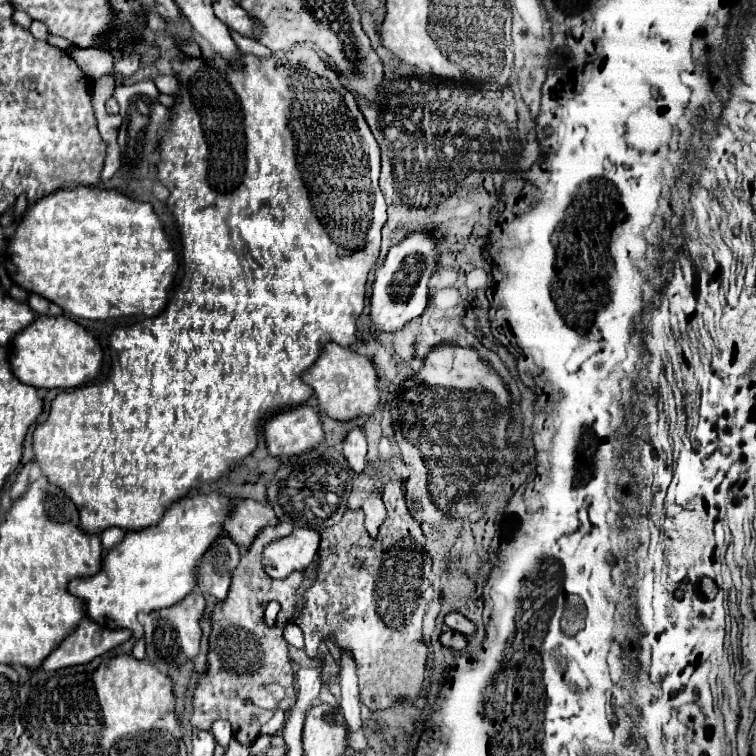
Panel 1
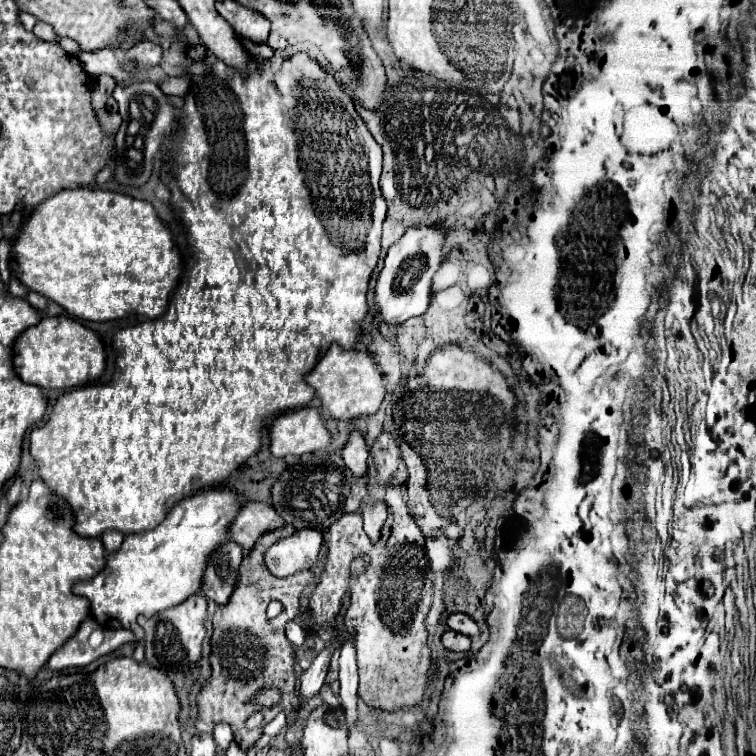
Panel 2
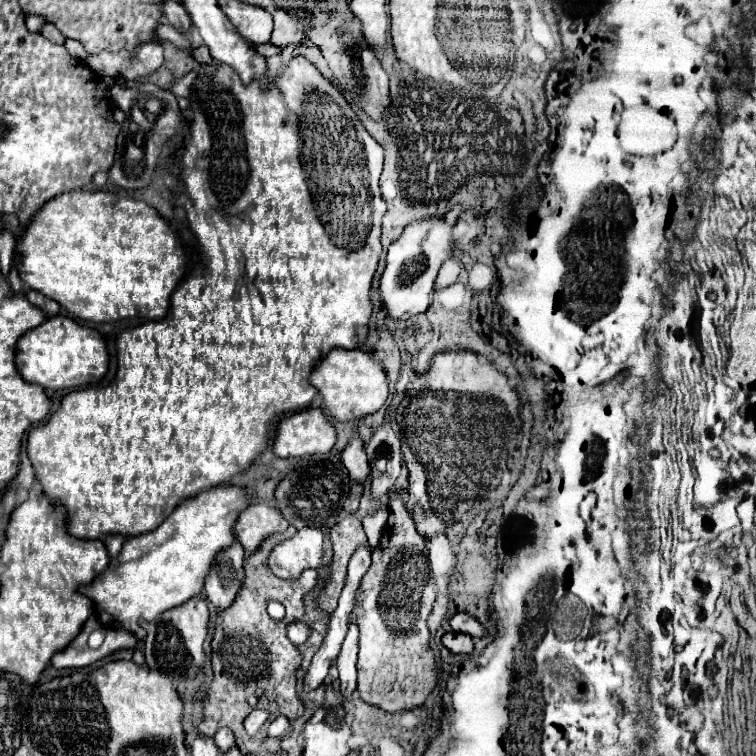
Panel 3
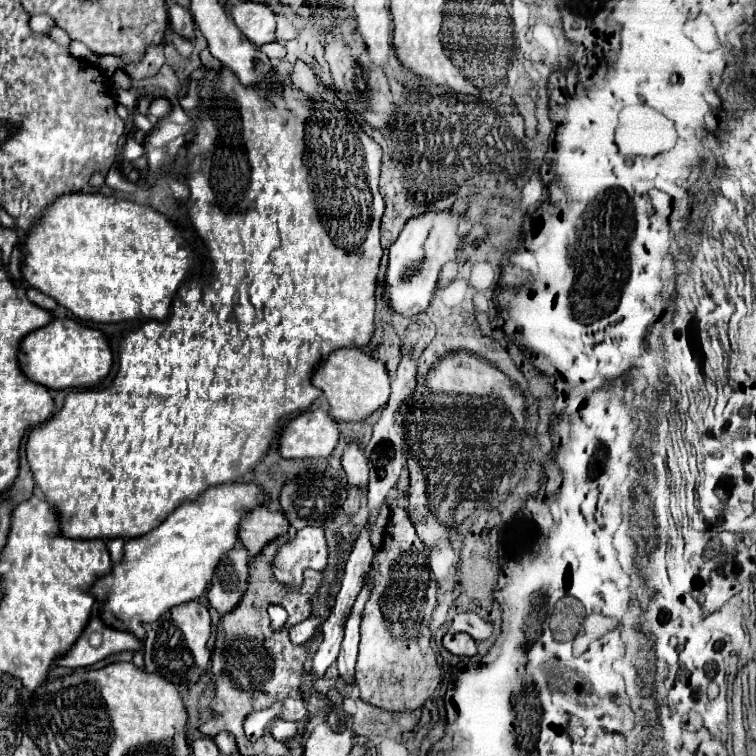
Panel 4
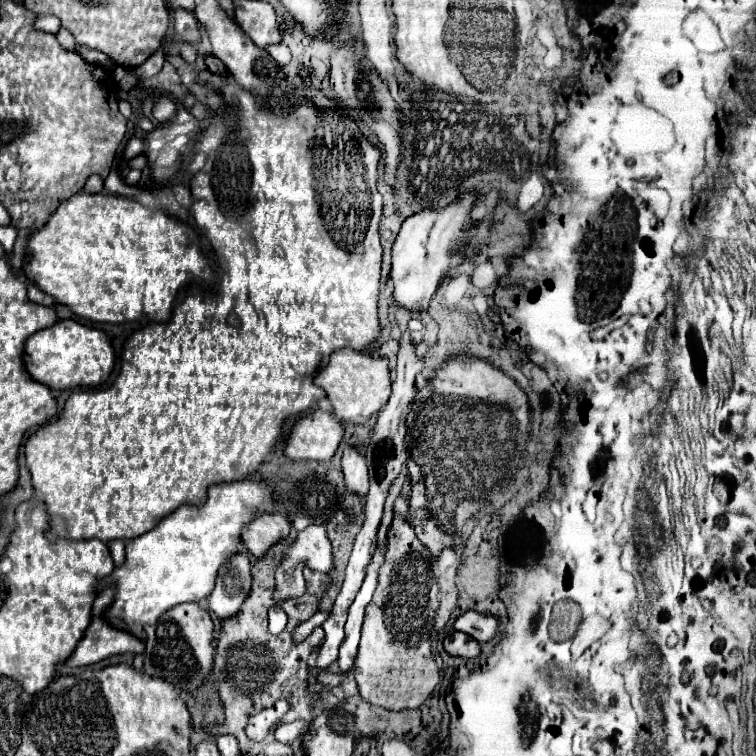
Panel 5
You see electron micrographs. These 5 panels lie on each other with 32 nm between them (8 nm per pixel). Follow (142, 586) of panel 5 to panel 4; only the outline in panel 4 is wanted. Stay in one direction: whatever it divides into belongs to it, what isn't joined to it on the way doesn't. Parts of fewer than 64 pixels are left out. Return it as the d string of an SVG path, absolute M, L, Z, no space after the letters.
M232 482L210 486L200 500L180 504L158 528L130 538L124 546L124 560L112 566L112 572L100 578L92 594L108 598L102 606L102 620L116 630L128 630L144 640L144 624L156 622L166 610L188 600L200 600L208 594L212 572L232 546L238 544L238 528L246 514L264 506L264 490L256 484Z

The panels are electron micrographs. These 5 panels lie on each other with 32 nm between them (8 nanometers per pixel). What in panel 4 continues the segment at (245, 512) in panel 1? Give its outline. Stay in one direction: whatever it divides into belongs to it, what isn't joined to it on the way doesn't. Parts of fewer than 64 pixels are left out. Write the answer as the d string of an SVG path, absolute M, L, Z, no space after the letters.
M264 506L254 508L240 524L240 542L246 546L250 556L258 556L268 540L276 540L276 536L286 534L288 528L290 524L282 512Z

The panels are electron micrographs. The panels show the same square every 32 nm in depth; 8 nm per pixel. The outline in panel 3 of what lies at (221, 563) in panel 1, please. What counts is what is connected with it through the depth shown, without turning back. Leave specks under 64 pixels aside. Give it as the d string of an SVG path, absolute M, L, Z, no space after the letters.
M234 542L228 550L218 554L204 586L206 598L218 610L228 608L228 604L236 600L236 592L240 592L240 584L244 584L244 560L246 552L240 542Z

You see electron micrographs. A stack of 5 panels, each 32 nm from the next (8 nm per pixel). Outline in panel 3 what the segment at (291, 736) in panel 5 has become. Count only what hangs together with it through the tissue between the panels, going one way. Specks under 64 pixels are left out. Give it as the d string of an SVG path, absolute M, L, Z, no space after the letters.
M278 716L278 718L270 724L268 734L270 734L270 736L274 736L274 738L282 738L282 736L288 736L292 730L294 730L292 722L290 722L290 720L286 720L284 716Z

